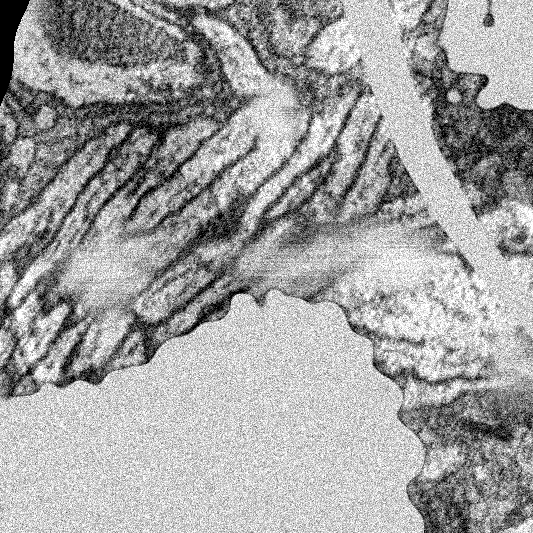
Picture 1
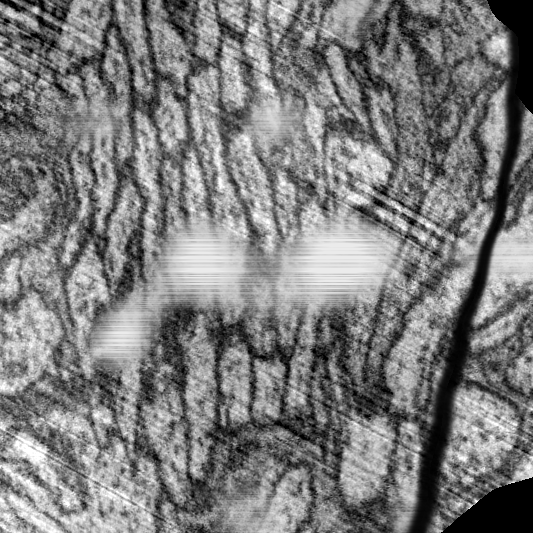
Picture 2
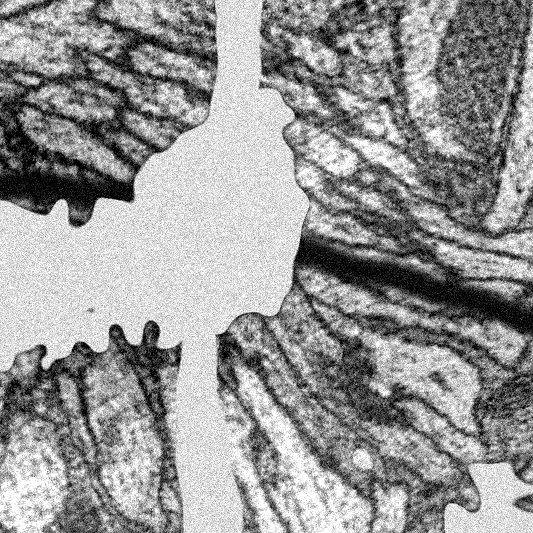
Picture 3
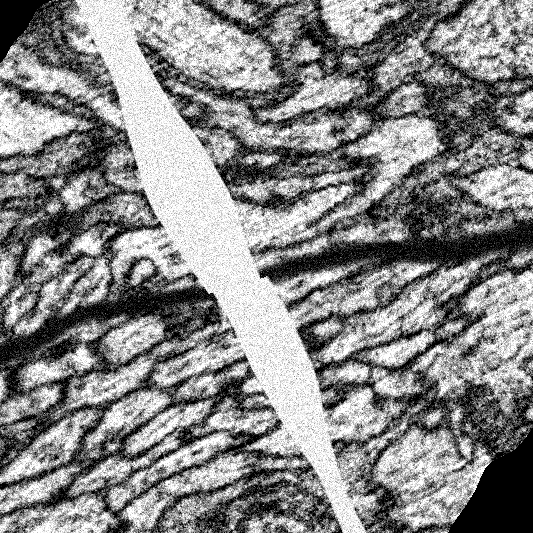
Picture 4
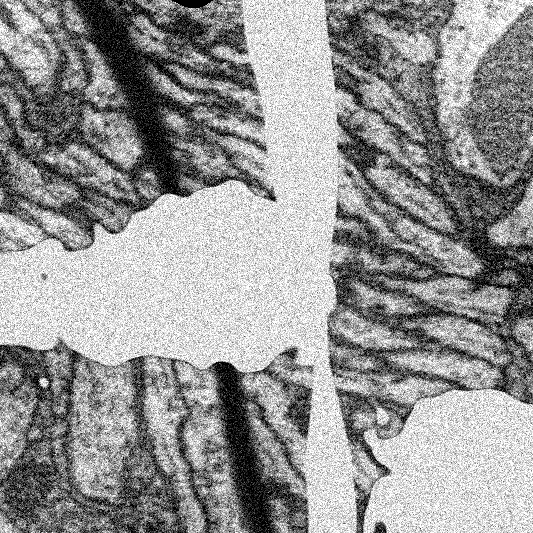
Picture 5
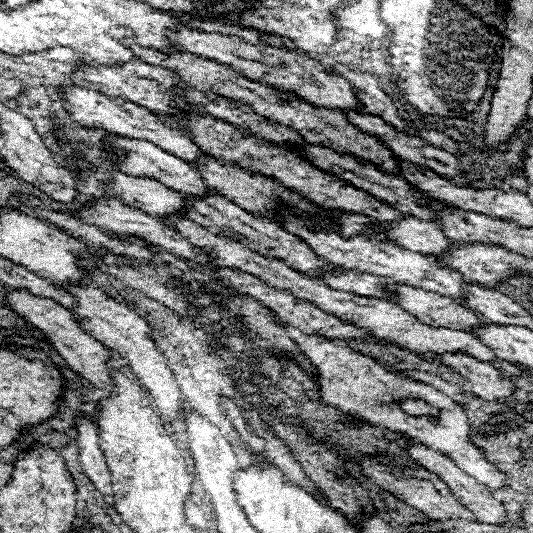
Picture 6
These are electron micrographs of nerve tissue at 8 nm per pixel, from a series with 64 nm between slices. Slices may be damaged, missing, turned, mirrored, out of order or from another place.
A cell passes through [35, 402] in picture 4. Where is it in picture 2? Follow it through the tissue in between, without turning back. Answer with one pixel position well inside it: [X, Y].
[207, 37]

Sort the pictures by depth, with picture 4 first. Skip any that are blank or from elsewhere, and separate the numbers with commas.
4, 2, 6, 3, 5, 1

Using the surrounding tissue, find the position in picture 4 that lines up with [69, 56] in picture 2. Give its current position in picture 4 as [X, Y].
[118, 523]

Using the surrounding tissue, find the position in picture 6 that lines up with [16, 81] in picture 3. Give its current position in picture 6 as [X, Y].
[46, 57]

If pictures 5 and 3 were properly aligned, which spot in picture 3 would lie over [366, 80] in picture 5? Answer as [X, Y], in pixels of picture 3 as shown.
[325, 93]

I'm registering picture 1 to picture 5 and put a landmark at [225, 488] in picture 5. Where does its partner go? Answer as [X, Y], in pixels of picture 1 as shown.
[484, 349]

